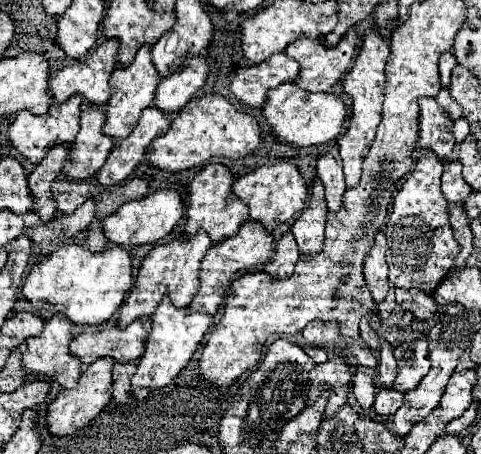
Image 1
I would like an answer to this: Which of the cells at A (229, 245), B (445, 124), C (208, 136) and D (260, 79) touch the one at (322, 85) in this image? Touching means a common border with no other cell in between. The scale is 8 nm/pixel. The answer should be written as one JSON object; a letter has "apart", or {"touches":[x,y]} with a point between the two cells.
{"A":"apart","B":"apart","C":"apart","D":{"touches":[296,61]}}

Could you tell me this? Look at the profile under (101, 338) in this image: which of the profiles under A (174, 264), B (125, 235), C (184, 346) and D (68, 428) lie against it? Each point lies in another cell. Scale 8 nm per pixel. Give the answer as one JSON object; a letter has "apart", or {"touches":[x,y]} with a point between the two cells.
{"A":{"touches":[132,322]},"B":"apart","C":{"touches":[145,340]},"D":{"touches":[100,359]}}

